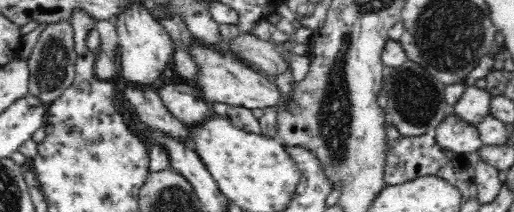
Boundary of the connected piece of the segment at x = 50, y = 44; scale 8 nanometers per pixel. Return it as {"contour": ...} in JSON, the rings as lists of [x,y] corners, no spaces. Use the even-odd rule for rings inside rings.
{"contour":[[[69,19],[47,23],[39,34],[32,55],[28,58],[30,70],[28,90],[33,94],[38,94],[39,98],[45,102],[51,103],[55,98],[59,98],[63,90],[72,82],[77,58],[74,34],[75,31]]]}

